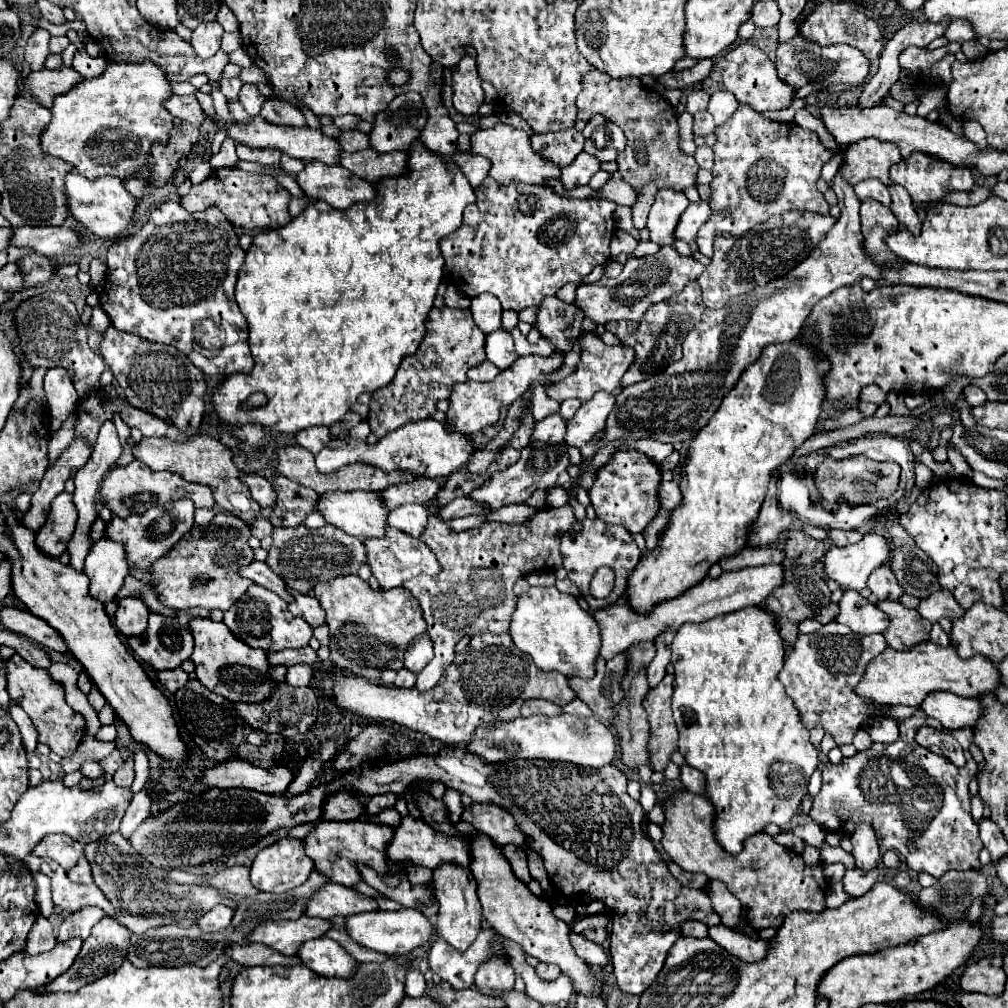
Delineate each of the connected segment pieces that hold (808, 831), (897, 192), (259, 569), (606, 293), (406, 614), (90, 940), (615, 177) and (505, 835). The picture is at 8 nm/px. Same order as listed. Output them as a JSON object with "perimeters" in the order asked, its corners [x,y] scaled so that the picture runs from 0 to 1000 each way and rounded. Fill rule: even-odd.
{"perimeters":[[[[805,814],[804,817],[800,817],[800,819],[788,821],[786,827],[794,829],[800,837],[804,837],[804,839],[808,839],[808,841],[812,841],[812,843],[815,841],[815,833],[817,833],[817,829],[819,829],[819,825],[808,814]]],[[[881,183],[881,188],[883,188],[883,194],[885,194],[883,208],[889,212],[889,216],[893,218],[893,222],[897,222],[899,228],[911,230],[911,224],[915,220],[913,220],[911,210],[907,208],[903,192],[895,185],[891,185],[891,183]]],[[[252,556],[250,560],[238,563],[236,569],[242,571],[242,573],[246,573],[246,575],[250,575],[250,577],[256,579],[256,581],[262,581],[262,583],[274,587],[278,593],[282,593],[284,597],[288,597],[288,587],[286,587],[286,583],[284,583],[282,575],[276,573],[276,571],[264,562],[264,558],[254,558],[254,556]]],[[[659,244],[649,254],[639,254],[639,256],[625,254],[621,258],[617,272],[611,276],[599,274],[597,278],[587,282],[575,282],[571,286],[569,302],[589,321],[601,321],[607,317],[633,317],[643,308],[645,302],[657,300],[667,292],[677,290],[677,284],[685,278],[690,278],[696,268],[698,264],[692,262],[687,254],[675,254],[669,244]]],[[[335,571],[313,579],[310,589],[323,607],[329,659],[353,671],[375,675],[381,665],[397,665],[399,645],[415,629],[423,627],[415,595],[405,585],[369,585],[355,571]]],[[[101,911],[91,927],[83,933],[83,938],[77,946],[77,950],[73,952],[73,956],[63,964],[60,966],[56,972],[44,976],[42,980],[36,982],[36,986],[46,986],[46,984],[75,984],[77,980],[81,980],[83,976],[89,976],[105,966],[111,966],[113,962],[117,962],[117,958],[121,958],[123,954],[123,946],[125,946],[125,940],[127,940],[127,931],[129,931],[129,925],[125,923],[125,919],[121,919],[117,913],[113,911]]],[[[612,168],[590,196],[603,197],[613,203],[627,205],[632,199],[632,191],[624,183],[619,181]]],[[[468,796],[466,800],[460,802],[456,812],[468,817],[472,823],[484,827],[496,839],[522,837],[522,829],[514,823],[514,819],[510,819],[510,812],[506,812],[506,808],[496,800],[482,796]]]]}

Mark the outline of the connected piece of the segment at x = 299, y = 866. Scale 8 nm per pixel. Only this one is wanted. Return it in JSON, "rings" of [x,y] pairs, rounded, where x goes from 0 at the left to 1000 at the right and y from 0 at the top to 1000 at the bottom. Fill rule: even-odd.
{"rings":[[[280,831],[274,837],[258,843],[248,861],[248,875],[258,885],[282,887],[308,869],[308,851],[300,843],[300,833]]]}

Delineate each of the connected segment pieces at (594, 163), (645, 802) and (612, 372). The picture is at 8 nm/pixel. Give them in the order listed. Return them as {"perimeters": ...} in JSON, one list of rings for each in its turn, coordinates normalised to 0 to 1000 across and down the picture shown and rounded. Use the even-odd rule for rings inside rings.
{"perimeters":[[[[575,151],[569,161],[562,167],[558,167],[558,185],[562,188],[567,188],[569,185],[583,183],[585,177],[595,169],[595,159],[589,157],[583,151]]],[[[636,779],[636,790],[635,790],[635,798],[637,799],[640,807],[646,805],[649,799],[652,796],[651,788],[645,779]]],[[[577,331],[573,335],[575,341],[575,359],[569,367],[569,371],[565,371],[563,375],[552,377],[542,385],[542,391],[554,399],[560,399],[563,395],[573,395],[577,399],[581,399],[583,395],[587,395],[593,387],[601,387],[601,389],[611,389],[615,385],[615,377],[617,371],[621,369],[621,365],[625,363],[625,359],[629,357],[629,347],[619,345],[619,343],[601,343],[595,333],[591,331]]]]}

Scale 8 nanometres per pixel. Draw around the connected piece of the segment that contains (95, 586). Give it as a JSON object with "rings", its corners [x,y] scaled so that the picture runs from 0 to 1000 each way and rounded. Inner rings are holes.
{"rings":[[[103,532],[91,540],[81,567],[89,573],[89,589],[99,597],[107,597],[121,583],[127,563],[127,548],[123,540]]]}

